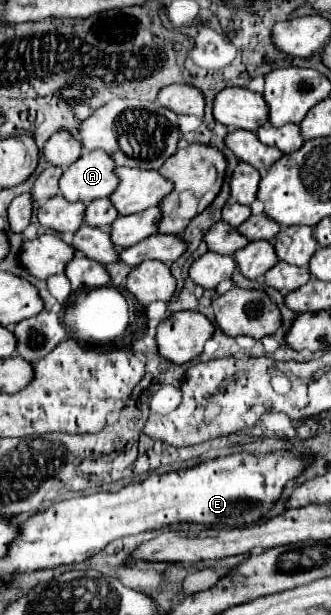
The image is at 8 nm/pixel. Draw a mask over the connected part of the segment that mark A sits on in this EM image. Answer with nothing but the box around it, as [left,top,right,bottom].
[60,149,118,203]

